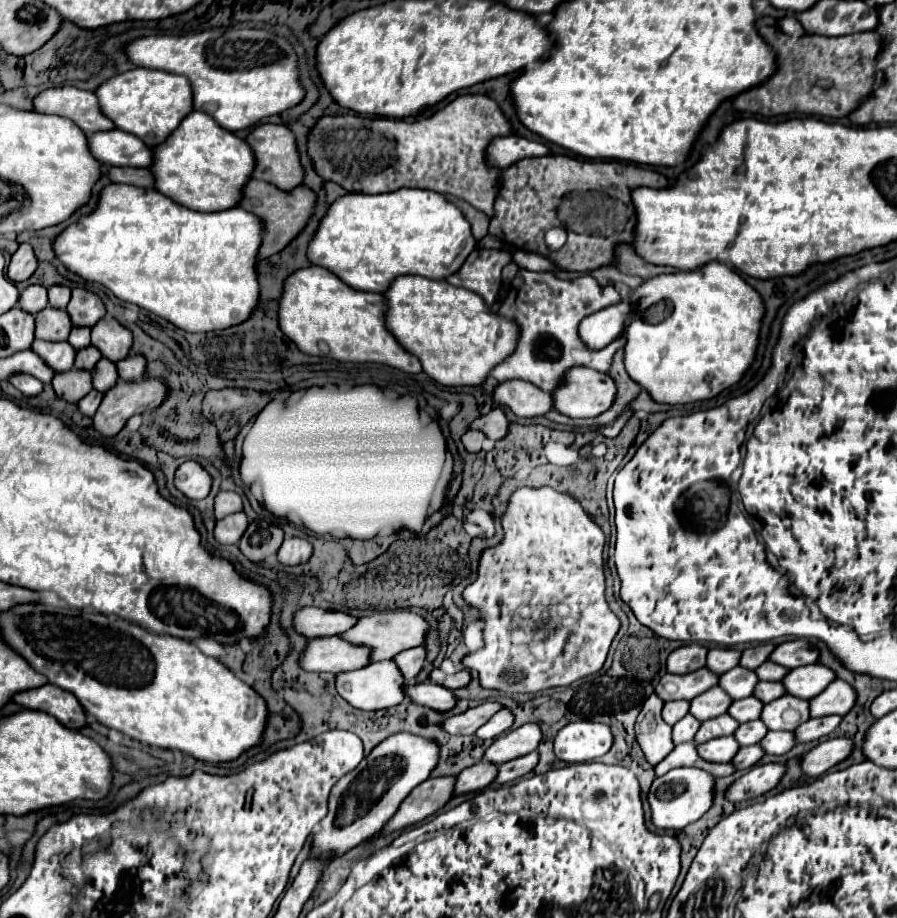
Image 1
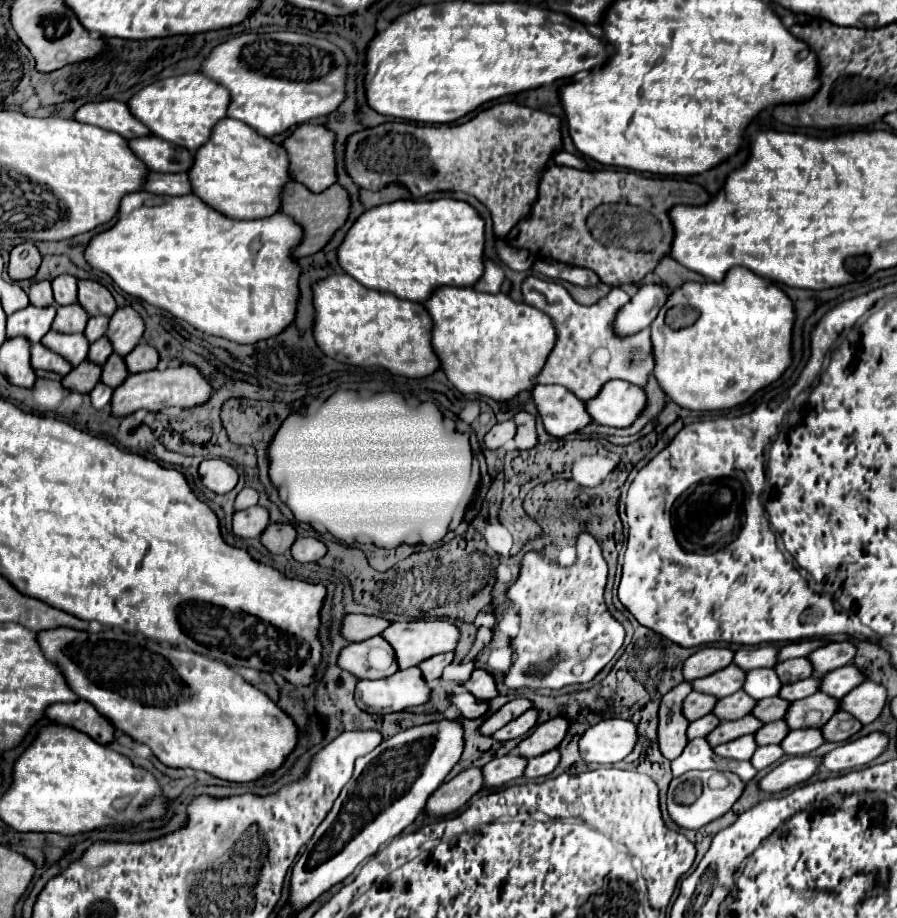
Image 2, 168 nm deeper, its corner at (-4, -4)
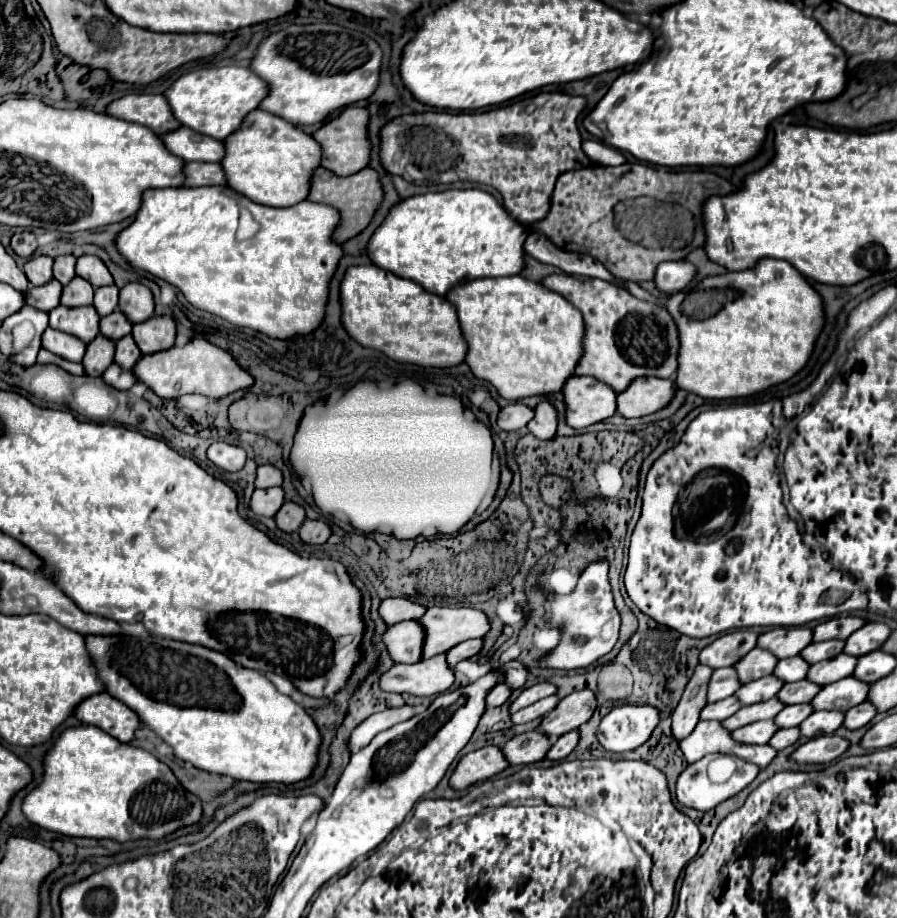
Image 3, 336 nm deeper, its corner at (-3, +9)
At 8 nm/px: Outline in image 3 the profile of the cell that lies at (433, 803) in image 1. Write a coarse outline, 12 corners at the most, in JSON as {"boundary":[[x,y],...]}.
{"boundary":[[497,746],[465,754],[449,778],[453,790],[467,790],[509,764]]}

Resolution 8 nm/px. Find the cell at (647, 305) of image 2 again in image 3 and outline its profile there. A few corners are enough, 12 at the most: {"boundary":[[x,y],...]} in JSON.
{"boundary":[[661,262],[655,286],[673,294],[691,282],[695,268],[689,262]]}

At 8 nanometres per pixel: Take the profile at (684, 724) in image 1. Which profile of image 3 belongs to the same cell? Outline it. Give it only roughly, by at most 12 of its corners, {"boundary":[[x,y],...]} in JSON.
{"boundary":[[733,696],[707,704],[701,710],[701,720],[729,718],[741,708]]}

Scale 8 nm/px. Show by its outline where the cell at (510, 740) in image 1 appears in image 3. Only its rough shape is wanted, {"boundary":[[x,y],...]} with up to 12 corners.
{"boundary":[[591,690],[565,696],[539,724],[555,740],[597,706]]}

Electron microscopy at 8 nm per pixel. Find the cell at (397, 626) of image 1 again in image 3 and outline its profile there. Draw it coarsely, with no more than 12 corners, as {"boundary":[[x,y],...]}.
{"boundary":[[427,608],[417,620],[421,658],[483,638],[489,620],[475,608]]}

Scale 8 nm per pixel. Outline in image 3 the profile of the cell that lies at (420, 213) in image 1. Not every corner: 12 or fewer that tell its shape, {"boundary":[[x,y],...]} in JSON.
{"boundary":[[479,190],[393,204],[369,260],[445,296],[515,276],[525,226]]}

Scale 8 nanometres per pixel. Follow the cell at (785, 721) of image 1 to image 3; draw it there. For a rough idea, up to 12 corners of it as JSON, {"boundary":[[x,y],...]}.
{"boundary":[[843,678],[821,686],[813,710],[849,710],[869,684]]}

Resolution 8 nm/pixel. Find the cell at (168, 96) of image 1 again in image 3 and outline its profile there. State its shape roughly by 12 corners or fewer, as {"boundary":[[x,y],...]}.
{"boundary":[[251,70],[181,74],[163,92],[175,120],[217,140],[267,86]]}

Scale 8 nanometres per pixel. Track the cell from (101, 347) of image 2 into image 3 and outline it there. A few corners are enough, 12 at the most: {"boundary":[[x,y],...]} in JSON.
{"boundary":[[115,310],[101,318],[99,332],[117,342],[131,334],[131,322]]}

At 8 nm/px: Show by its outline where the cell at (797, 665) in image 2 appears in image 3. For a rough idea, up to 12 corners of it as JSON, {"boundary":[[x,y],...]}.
{"boundary":[[843,640],[813,642],[799,656],[815,664],[841,654]]}

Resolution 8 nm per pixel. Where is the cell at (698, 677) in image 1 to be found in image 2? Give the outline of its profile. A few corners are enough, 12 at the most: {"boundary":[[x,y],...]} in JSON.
{"boundary":[[732,663],[692,681],[694,691],[722,699],[740,691],[746,671]]}

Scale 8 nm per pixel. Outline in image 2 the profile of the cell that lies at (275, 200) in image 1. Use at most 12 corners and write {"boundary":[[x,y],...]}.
{"boundary":[[290,181],[280,211],[304,227],[296,257],[322,251],[350,215],[342,185]]}

